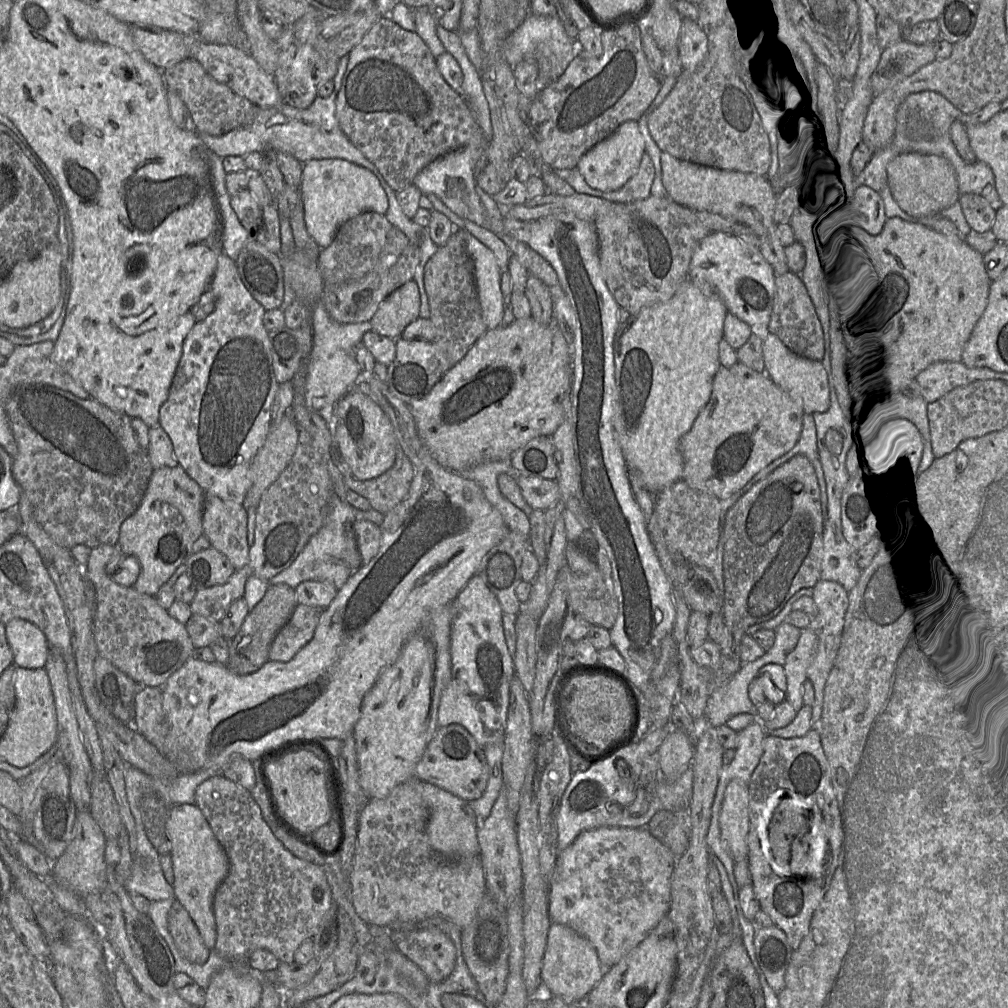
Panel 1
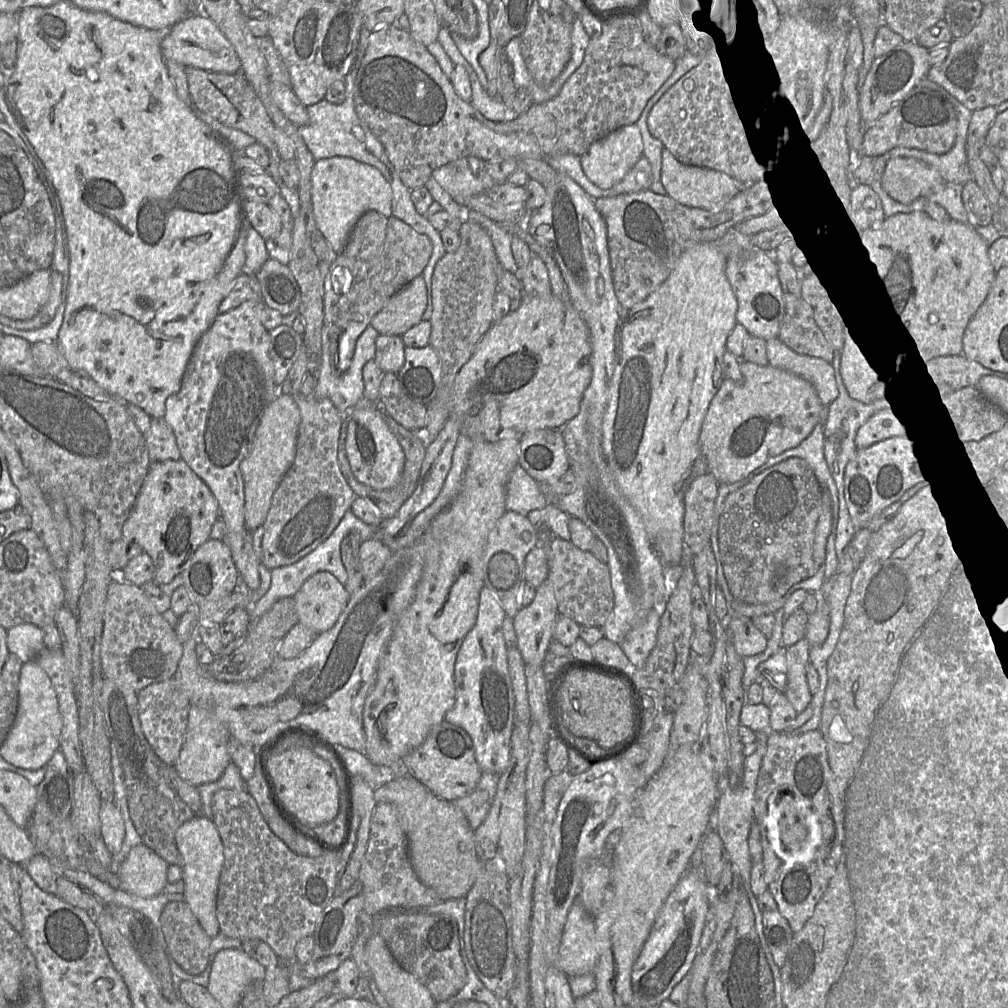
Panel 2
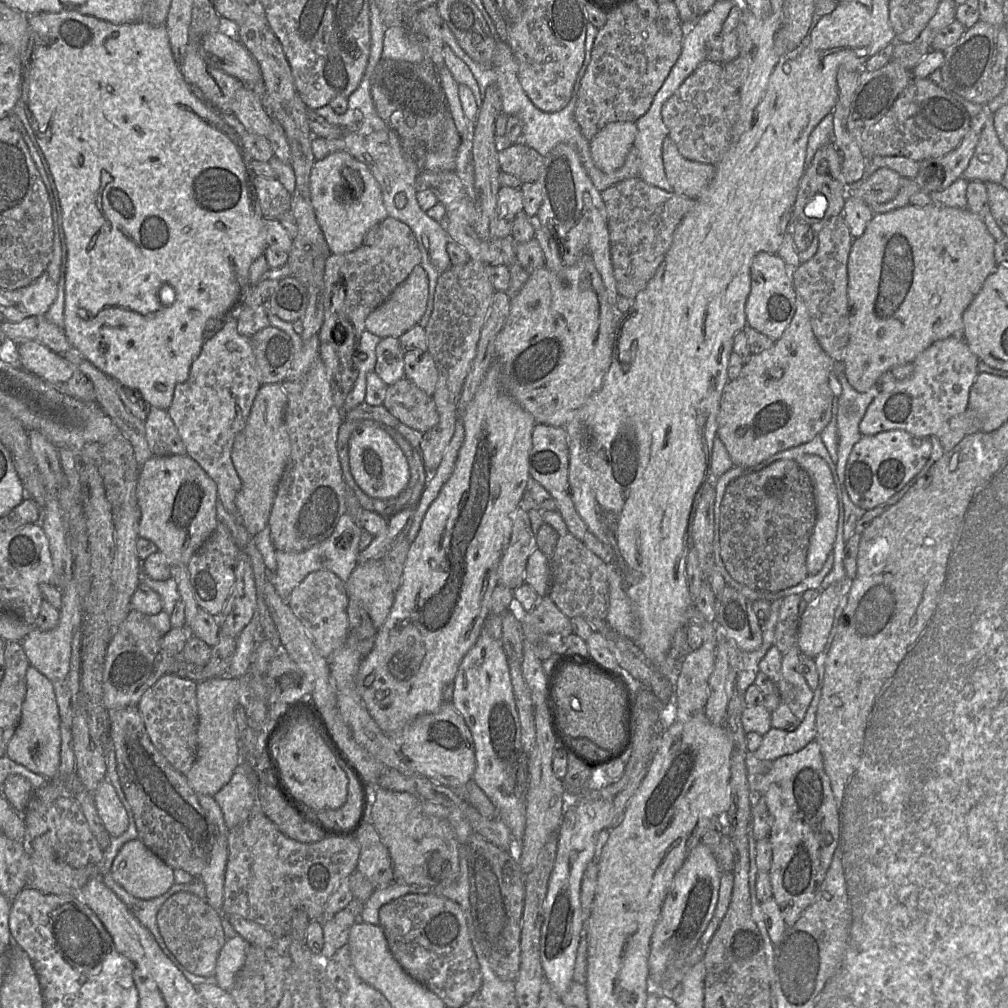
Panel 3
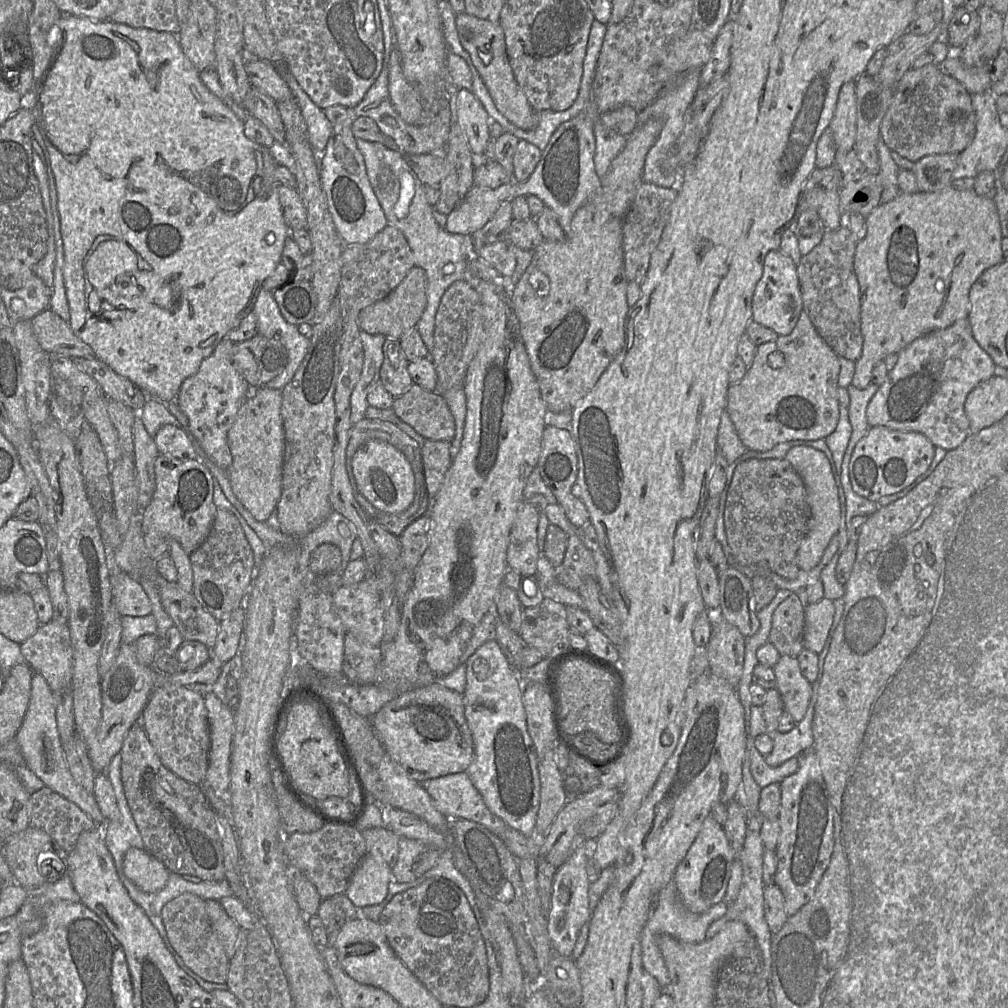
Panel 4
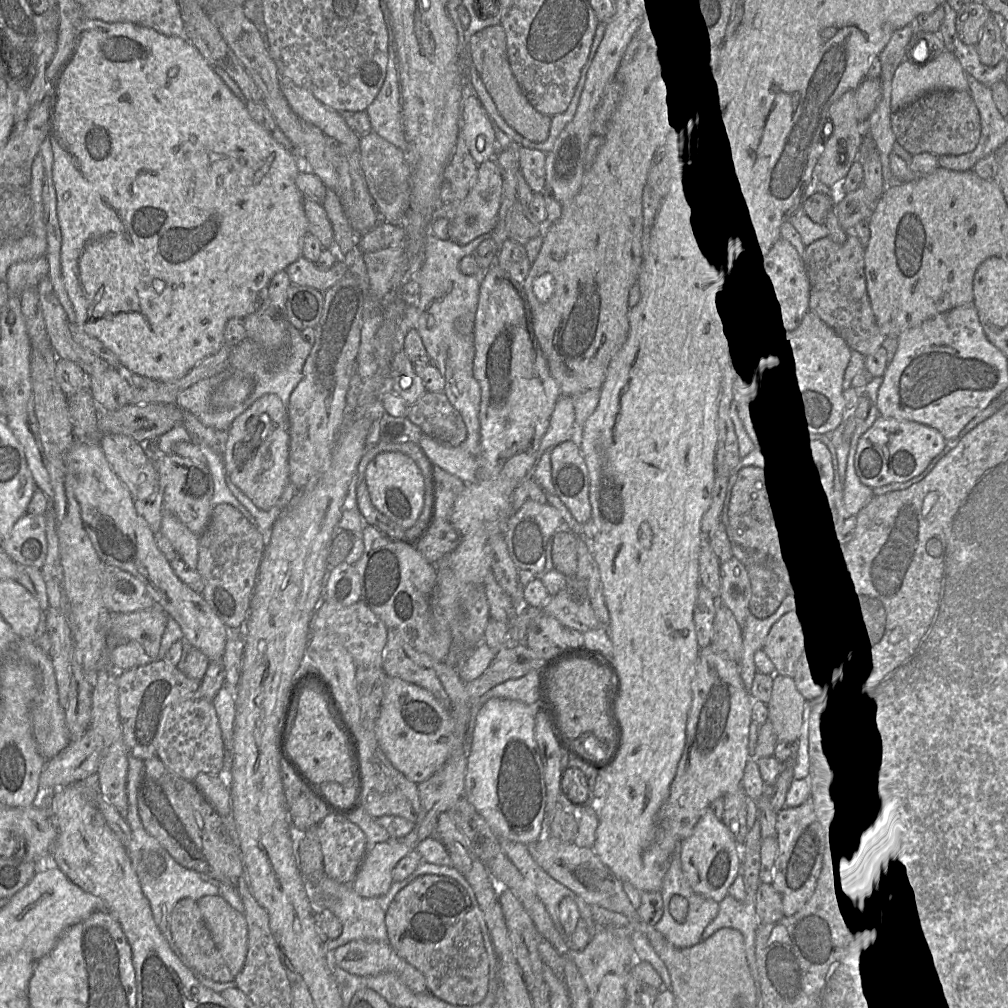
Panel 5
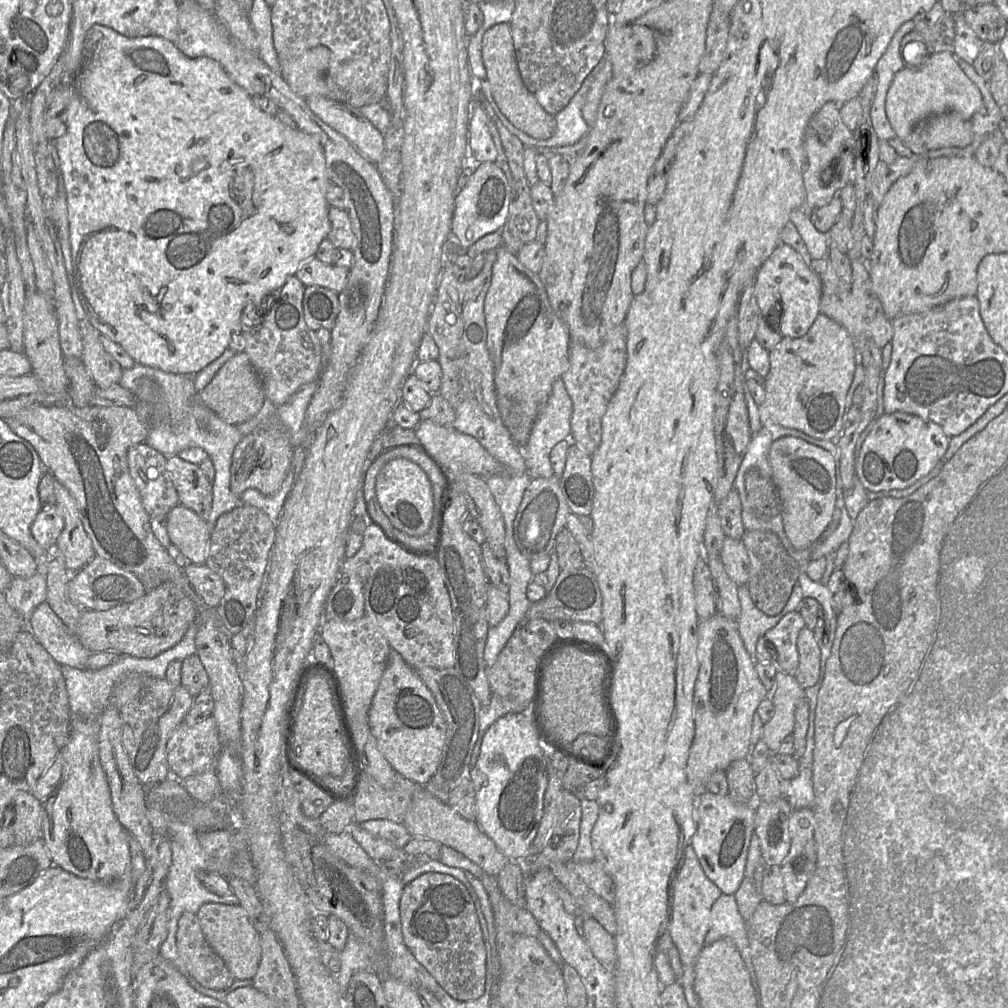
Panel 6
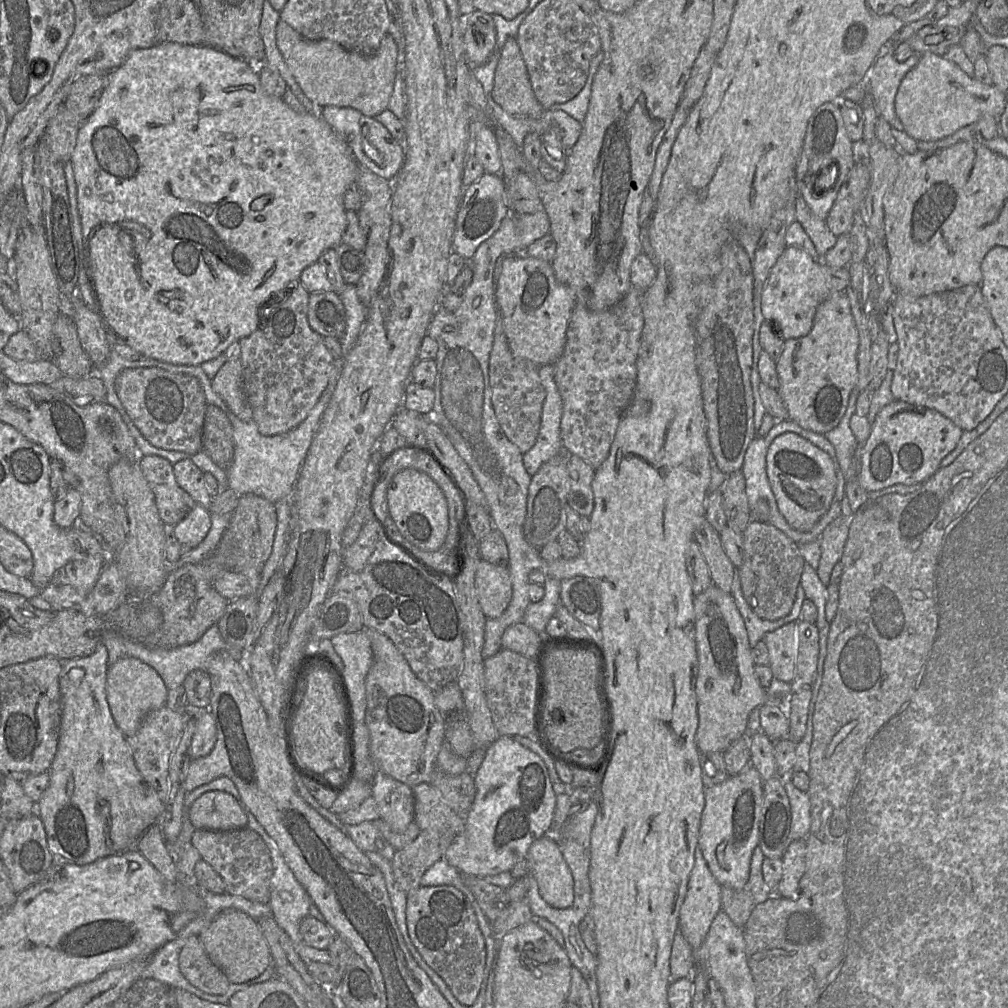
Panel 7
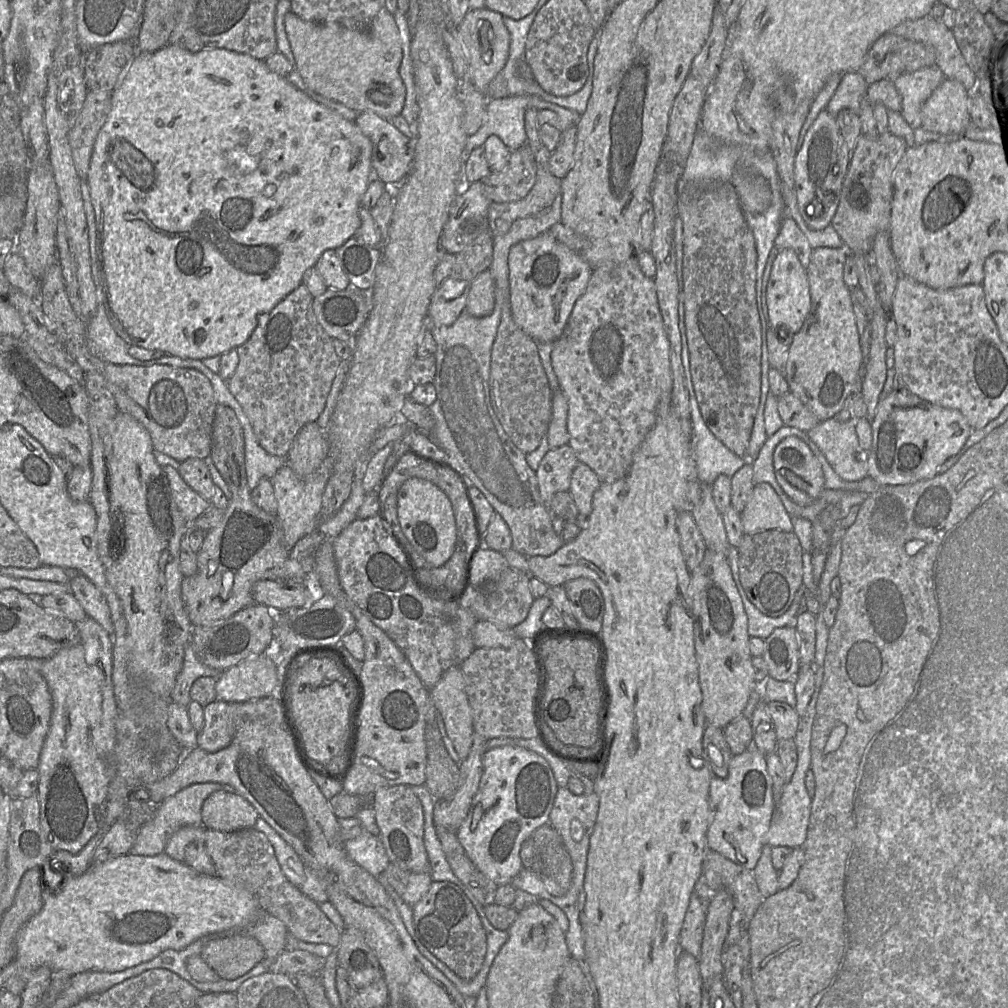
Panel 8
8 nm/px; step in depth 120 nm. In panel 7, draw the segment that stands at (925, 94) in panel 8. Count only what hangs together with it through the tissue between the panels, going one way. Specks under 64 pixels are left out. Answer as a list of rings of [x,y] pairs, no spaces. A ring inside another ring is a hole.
[[[893,38],[881,47],[869,70],[867,86],[877,117],[883,117],[894,129],[904,130],[895,112],[895,96],[901,80],[917,64],[920,56],[913,54],[905,61],[899,62],[894,57],[894,49]]]

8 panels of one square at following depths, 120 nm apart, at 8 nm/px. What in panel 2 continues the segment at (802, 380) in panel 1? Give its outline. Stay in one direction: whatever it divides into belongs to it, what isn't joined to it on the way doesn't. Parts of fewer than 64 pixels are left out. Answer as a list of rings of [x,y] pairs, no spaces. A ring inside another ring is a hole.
[[[779,337],[767,340],[766,346],[768,364],[810,382],[825,406],[838,396],[834,369],[830,362],[820,357],[800,354],[787,346]]]

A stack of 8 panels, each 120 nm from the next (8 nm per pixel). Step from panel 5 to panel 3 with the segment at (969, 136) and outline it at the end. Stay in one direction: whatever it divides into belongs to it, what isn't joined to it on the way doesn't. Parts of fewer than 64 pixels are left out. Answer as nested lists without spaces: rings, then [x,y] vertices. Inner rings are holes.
[[[913,77],[885,115],[871,128],[874,155],[904,155],[916,161],[941,157],[955,149],[971,128],[972,117],[956,98],[928,77]]]

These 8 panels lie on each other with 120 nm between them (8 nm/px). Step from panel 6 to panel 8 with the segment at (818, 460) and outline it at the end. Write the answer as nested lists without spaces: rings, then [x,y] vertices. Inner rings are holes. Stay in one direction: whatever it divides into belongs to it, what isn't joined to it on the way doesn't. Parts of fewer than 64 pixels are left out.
[[[788,436],[776,445],[773,468],[778,484],[797,505],[810,504],[824,489],[824,475],[817,457],[796,436]]]

